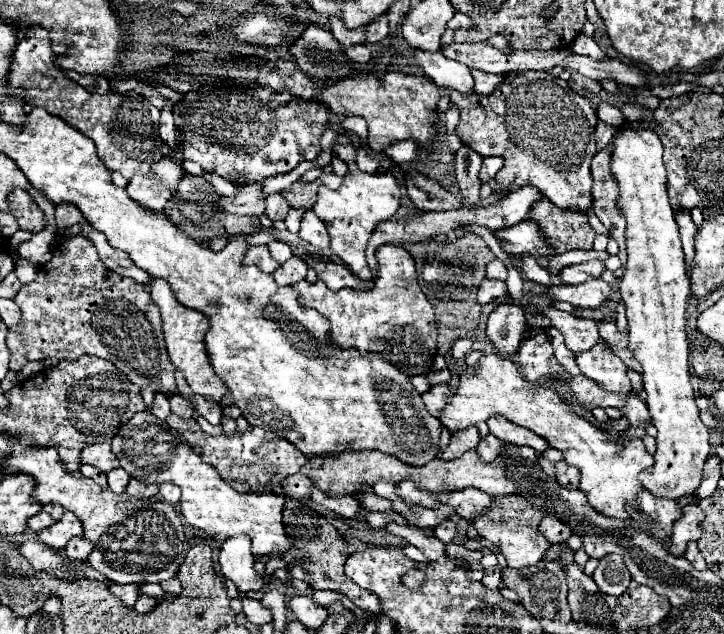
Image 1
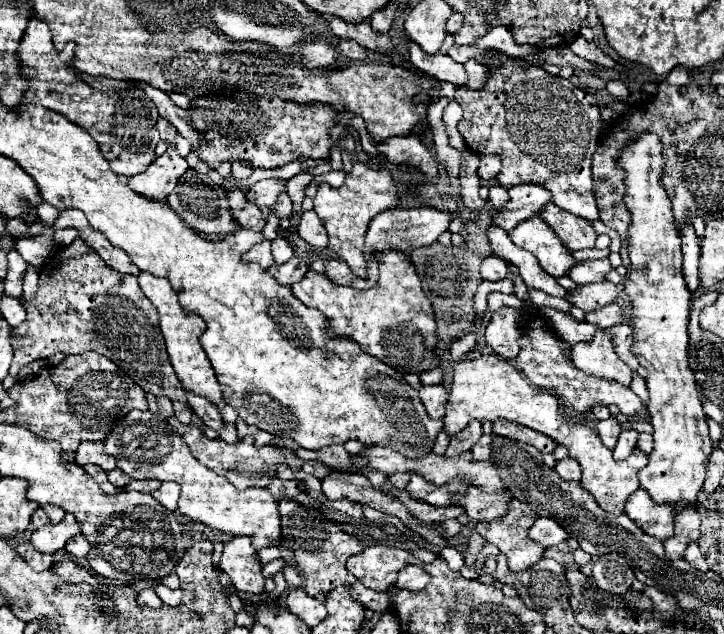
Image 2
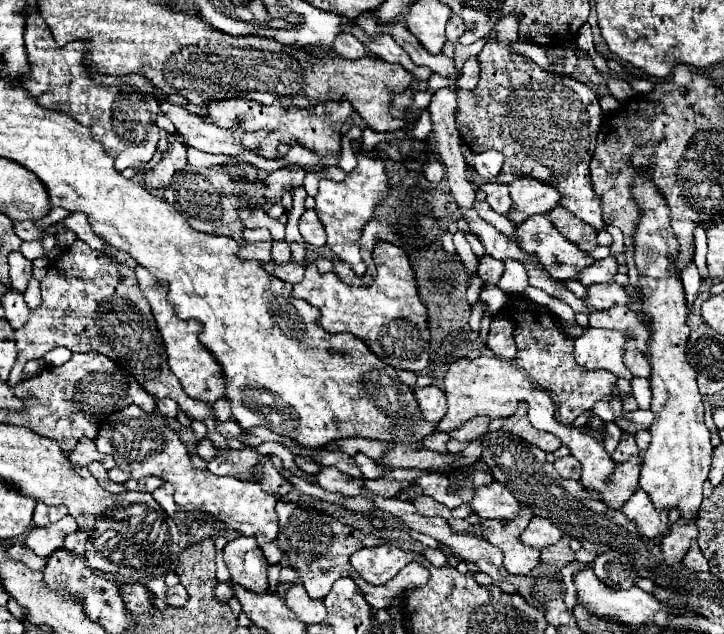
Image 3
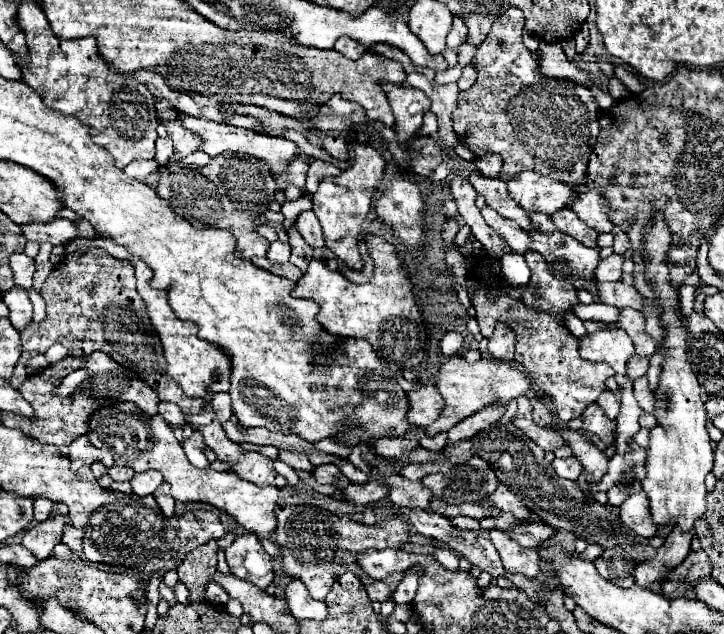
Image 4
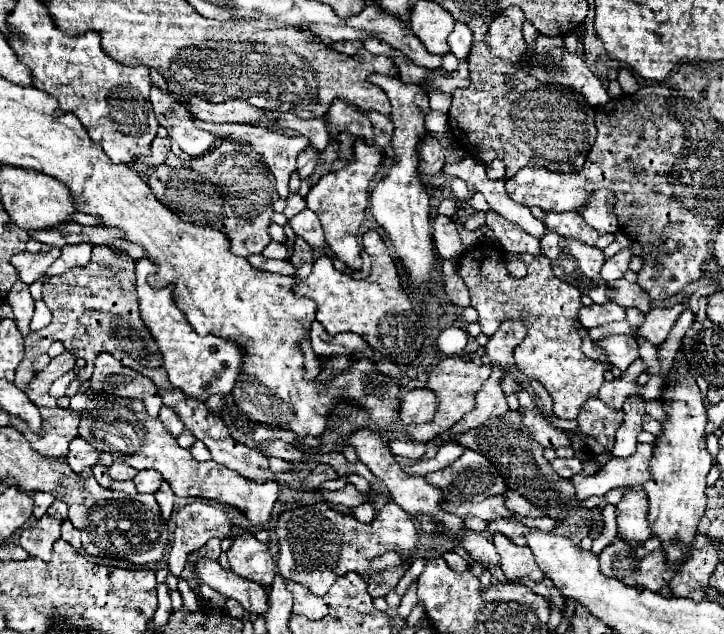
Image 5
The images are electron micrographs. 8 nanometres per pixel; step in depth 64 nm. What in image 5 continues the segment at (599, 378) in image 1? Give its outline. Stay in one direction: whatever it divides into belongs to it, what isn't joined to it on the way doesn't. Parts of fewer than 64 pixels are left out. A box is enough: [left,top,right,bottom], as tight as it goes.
[594,336,638,372]

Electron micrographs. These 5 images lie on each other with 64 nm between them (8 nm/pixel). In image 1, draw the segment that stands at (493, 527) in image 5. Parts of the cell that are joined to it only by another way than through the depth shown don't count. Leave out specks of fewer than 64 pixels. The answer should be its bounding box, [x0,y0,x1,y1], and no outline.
[540,514,572,544]

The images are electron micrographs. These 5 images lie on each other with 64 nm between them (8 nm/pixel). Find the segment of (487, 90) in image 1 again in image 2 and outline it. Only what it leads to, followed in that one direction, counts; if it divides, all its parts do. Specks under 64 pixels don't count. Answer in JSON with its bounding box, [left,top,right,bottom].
[464,60,488,90]

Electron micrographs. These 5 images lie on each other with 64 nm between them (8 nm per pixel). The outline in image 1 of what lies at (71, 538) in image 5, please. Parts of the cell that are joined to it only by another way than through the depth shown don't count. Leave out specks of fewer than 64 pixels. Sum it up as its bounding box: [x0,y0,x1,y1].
[64,538,92,562]

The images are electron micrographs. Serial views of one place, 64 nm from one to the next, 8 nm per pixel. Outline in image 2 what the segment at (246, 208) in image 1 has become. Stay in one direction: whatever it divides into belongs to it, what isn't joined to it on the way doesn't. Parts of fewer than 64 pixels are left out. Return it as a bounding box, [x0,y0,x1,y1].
[244,178,286,208]

